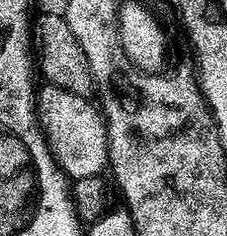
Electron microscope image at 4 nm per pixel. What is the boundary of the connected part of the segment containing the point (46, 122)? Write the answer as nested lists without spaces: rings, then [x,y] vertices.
[[[44,83],[37,92],[37,119],[43,137],[51,151],[55,163],[71,180],[99,176],[108,167],[107,163],[107,124],[103,121],[102,111],[88,97],[78,96],[69,90],[61,90],[57,86]]]

